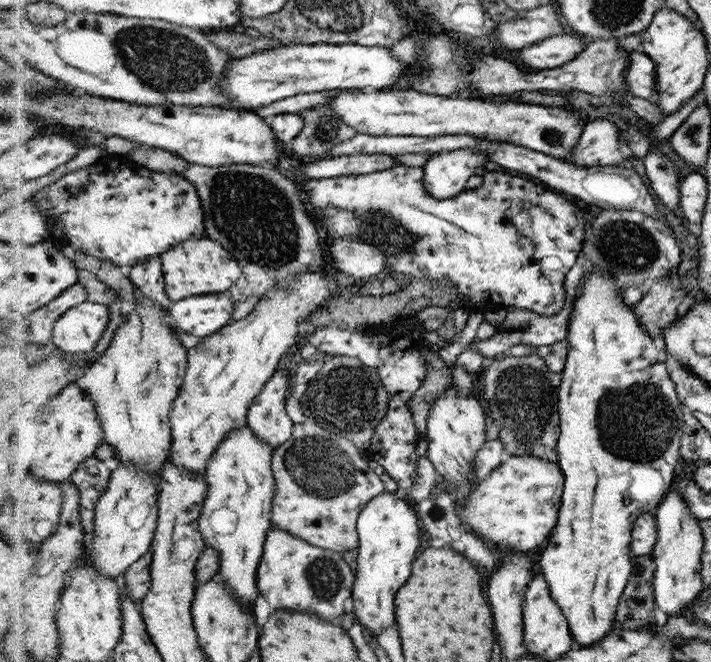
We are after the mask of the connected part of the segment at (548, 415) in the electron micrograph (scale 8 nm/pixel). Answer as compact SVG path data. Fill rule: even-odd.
M534 353L530 356L493 358L479 378L484 386L484 394L480 398L488 406L494 424L500 428L497 438L504 442L507 457L532 454L558 463L560 373L551 371L545 359Z

